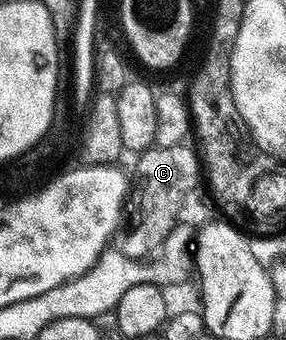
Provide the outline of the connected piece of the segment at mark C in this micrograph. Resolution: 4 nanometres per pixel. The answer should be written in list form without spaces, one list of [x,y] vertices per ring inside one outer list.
[[[187,143],[177,147],[155,145],[138,154],[136,161],[139,162],[135,165],[135,177],[133,173],[133,184],[129,189],[129,208],[125,213],[127,234],[125,229],[118,238],[117,247],[129,259],[141,261],[150,258],[150,253],[158,254],[174,234],[171,232],[176,231],[176,208],[195,178],[201,174],[201,162],[198,152]]]

